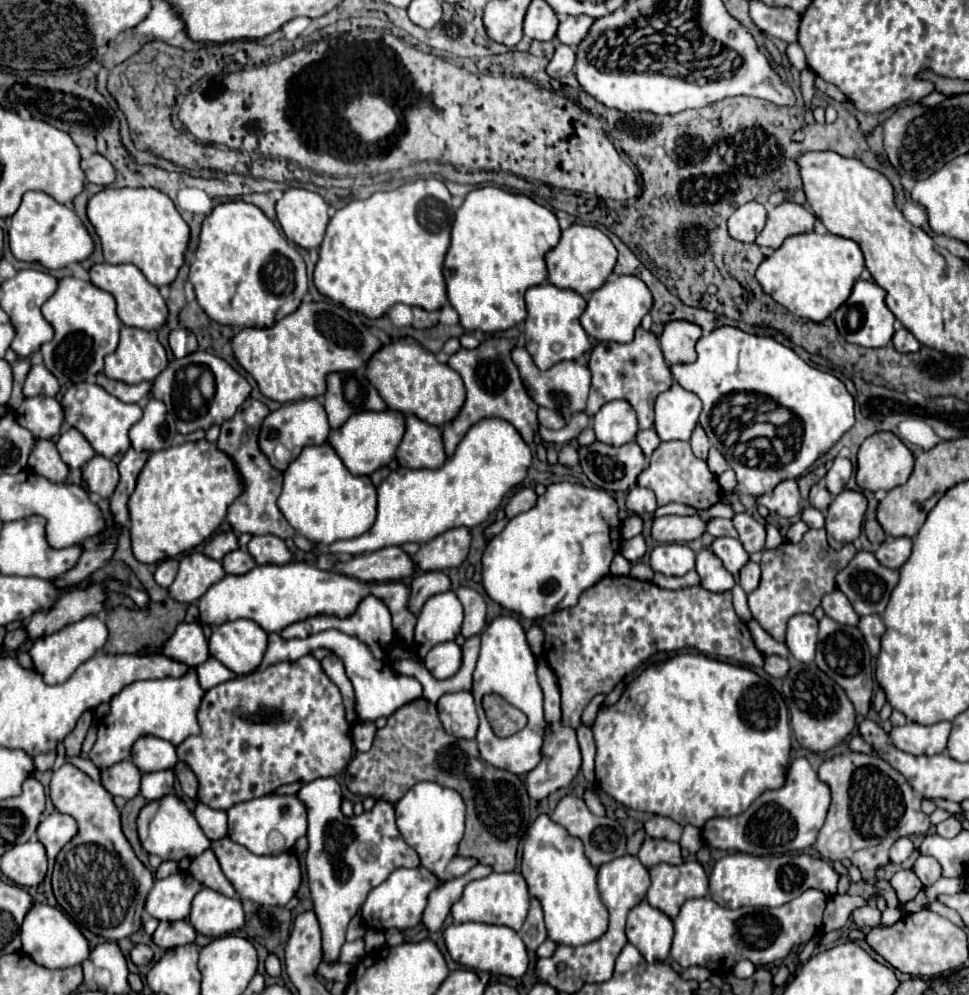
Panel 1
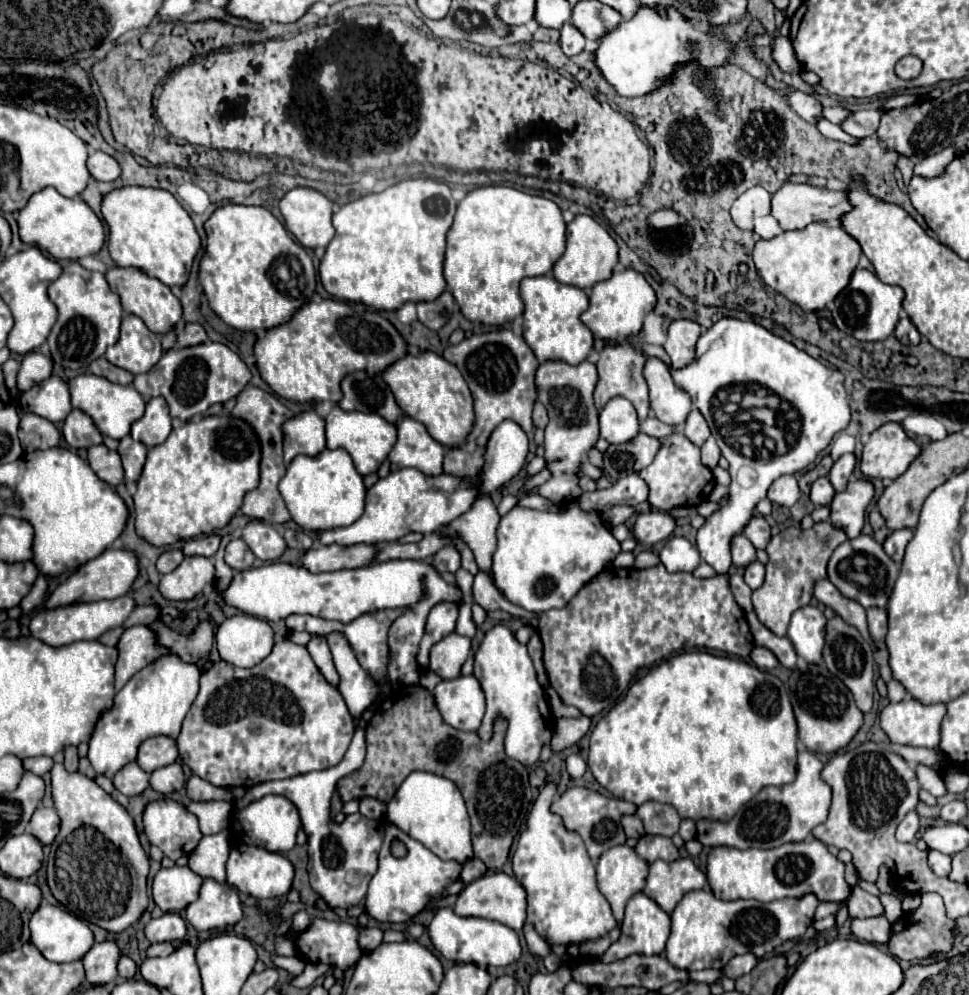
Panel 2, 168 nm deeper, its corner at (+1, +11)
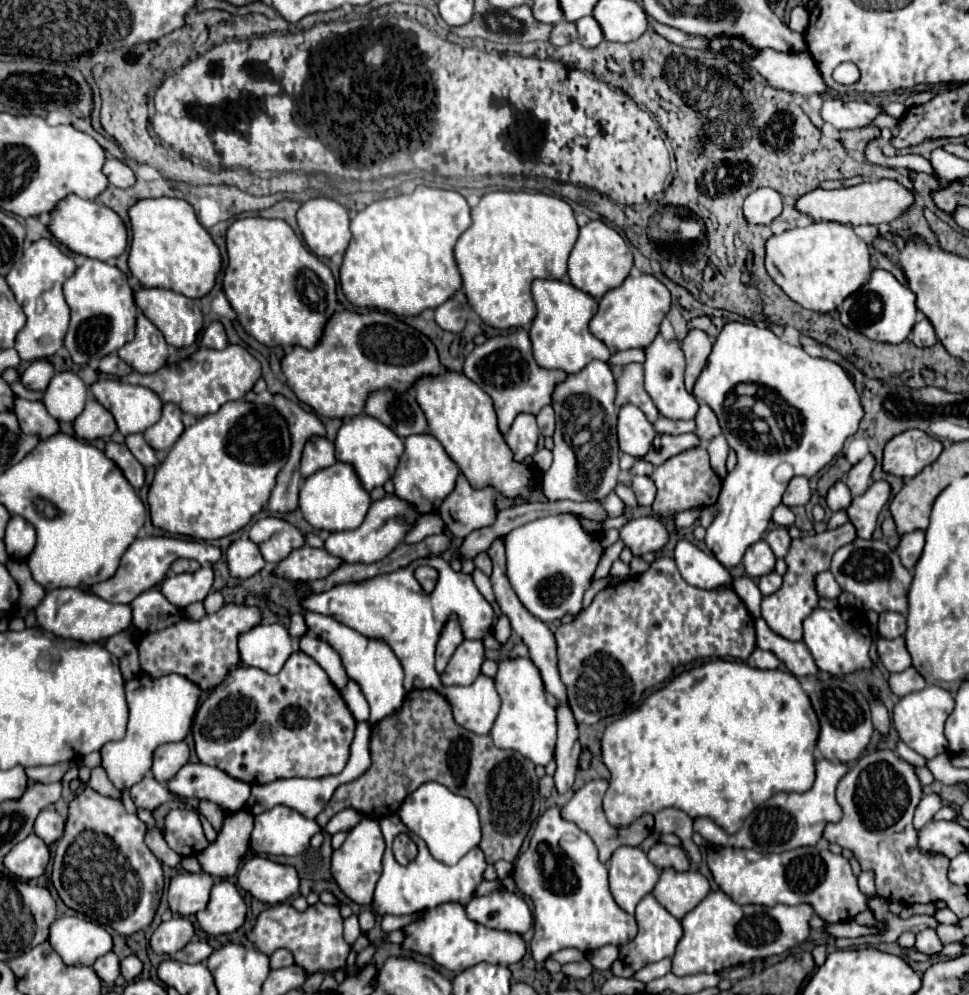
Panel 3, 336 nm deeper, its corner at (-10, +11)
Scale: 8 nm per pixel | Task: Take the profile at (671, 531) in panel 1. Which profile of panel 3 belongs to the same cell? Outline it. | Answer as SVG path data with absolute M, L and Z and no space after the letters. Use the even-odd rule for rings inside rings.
M643 516L629 520L621 528L621 540L625 546L633 550L635 556L641 556L645 552L657 552L669 542L669 532L661 518L657 516Z

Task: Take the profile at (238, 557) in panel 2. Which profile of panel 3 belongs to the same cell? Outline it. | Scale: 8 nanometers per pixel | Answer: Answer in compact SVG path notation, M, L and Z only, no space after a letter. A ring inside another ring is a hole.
M243 536L229 546L227 566L229 566L231 576L245 580L245 578L257 574L265 566L265 560L263 560L257 544L253 540L249 540L247 536Z

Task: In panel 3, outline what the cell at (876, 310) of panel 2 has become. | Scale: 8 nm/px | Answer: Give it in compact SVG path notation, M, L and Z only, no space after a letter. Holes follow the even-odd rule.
M873 270L869 282L863 284L855 294L845 298L839 314L841 314L841 322L847 328L861 332L877 342L899 344L909 336L915 324L915 316L917 316L915 294L907 286L899 284L897 278L887 270Z

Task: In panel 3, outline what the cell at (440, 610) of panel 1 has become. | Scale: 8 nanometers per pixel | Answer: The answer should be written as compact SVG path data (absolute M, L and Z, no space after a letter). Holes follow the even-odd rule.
M455 614L449 616L449 620L445 622L445 628L439 636L437 642L437 652L435 652L435 670L441 674L445 670L445 664L449 662L449 656L453 654L453 648L457 648L457 644L461 644L463 640L463 632L459 626L459 620Z

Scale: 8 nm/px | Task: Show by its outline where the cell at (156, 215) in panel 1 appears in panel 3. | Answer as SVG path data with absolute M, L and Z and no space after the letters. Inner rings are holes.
M143 198L129 208L131 220L131 250L129 250L129 270L147 288L167 288L189 298L203 298L215 284L215 276L221 268L221 254L209 232L201 226L195 210L189 202L181 198Z

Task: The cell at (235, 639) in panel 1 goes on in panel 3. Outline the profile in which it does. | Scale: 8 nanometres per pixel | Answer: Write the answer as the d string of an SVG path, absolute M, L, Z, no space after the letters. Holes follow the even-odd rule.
M257 624L239 636L241 662L269 674L277 674L291 652L291 636L283 624Z

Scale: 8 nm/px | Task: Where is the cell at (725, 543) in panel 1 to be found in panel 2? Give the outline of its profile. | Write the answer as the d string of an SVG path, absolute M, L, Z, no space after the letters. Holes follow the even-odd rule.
M738 534L732 540L732 560L734 560L734 566L738 568L746 568L756 560L756 548L744 534Z

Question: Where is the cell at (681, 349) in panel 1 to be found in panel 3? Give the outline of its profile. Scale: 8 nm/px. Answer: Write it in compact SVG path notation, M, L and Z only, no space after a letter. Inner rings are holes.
M693 328L689 330L689 334L685 336L685 340L681 342L681 350L685 354L687 360L687 368L685 368L685 386L691 392L693 384L697 380L697 376L701 374L701 370L705 368L707 356L711 352L711 340L705 332Z

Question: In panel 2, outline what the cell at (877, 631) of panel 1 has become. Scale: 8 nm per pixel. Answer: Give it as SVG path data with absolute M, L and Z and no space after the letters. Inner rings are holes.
M868 608L866 614L868 614L868 630L870 630L872 640L876 640L876 642L884 640L886 632L888 632L886 610L884 608Z

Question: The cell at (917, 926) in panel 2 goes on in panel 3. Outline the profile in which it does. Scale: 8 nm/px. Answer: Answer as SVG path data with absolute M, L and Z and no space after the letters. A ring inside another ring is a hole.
M925 928L923 932L917 934L915 948L925 952L925 954L933 954L933 952L941 950L941 940L939 940L939 936L937 936L937 932L933 928Z

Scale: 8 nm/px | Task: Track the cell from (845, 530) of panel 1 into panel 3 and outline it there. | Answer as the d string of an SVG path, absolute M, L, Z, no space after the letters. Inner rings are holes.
M873 482L865 494L853 498L851 506L847 508L849 522L857 528L857 536L869 540L875 526L877 526L877 516L883 508L883 504L889 500L891 486L887 482Z

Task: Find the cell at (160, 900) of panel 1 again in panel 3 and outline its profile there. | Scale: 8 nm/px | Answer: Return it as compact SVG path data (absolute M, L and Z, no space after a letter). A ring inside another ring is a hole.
M179 872L171 878L167 890L167 902L173 912L179 916L197 914L209 902L209 892L213 886L213 878L205 872L191 874Z

